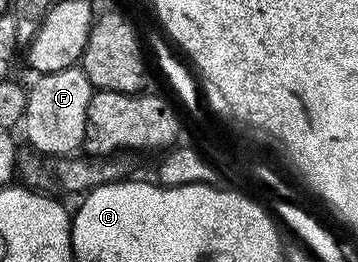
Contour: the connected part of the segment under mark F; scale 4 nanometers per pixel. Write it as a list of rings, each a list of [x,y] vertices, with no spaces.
[[[77,66],[47,72],[38,75],[36,79],[25,99],[23,129],[29,139],[28,147],[45,158],[68,157],[84,145],[87,102],[91,102],[95,89]]]

